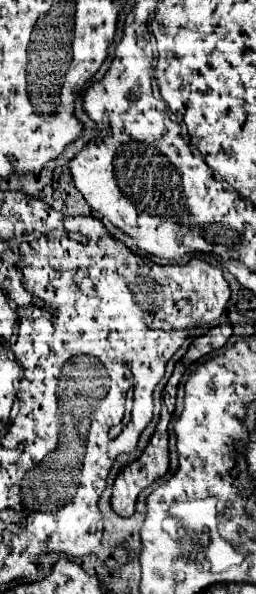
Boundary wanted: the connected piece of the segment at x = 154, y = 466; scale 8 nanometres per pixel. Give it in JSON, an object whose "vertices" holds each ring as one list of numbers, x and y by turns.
{"vertices":[[162,414,162,416,160,416,160,422,158,422,158,426,156,426,156,432,152,434,152,438,150,438,146,450,142,452,142,456,136,458,136,460,132,460,132,462,128,462,128,464,120,470,120,474,116,476,116,480,114,480,110,506,112,506,112,510,114,510,118,516,122,516,122,518,128,518,128,516,134,514,134,504,136,504,138,494,140,494,146,486,150,486,154,480,158,480,160,476,164,476,166,470,168,470,168,418,170,418,168,414]]}

